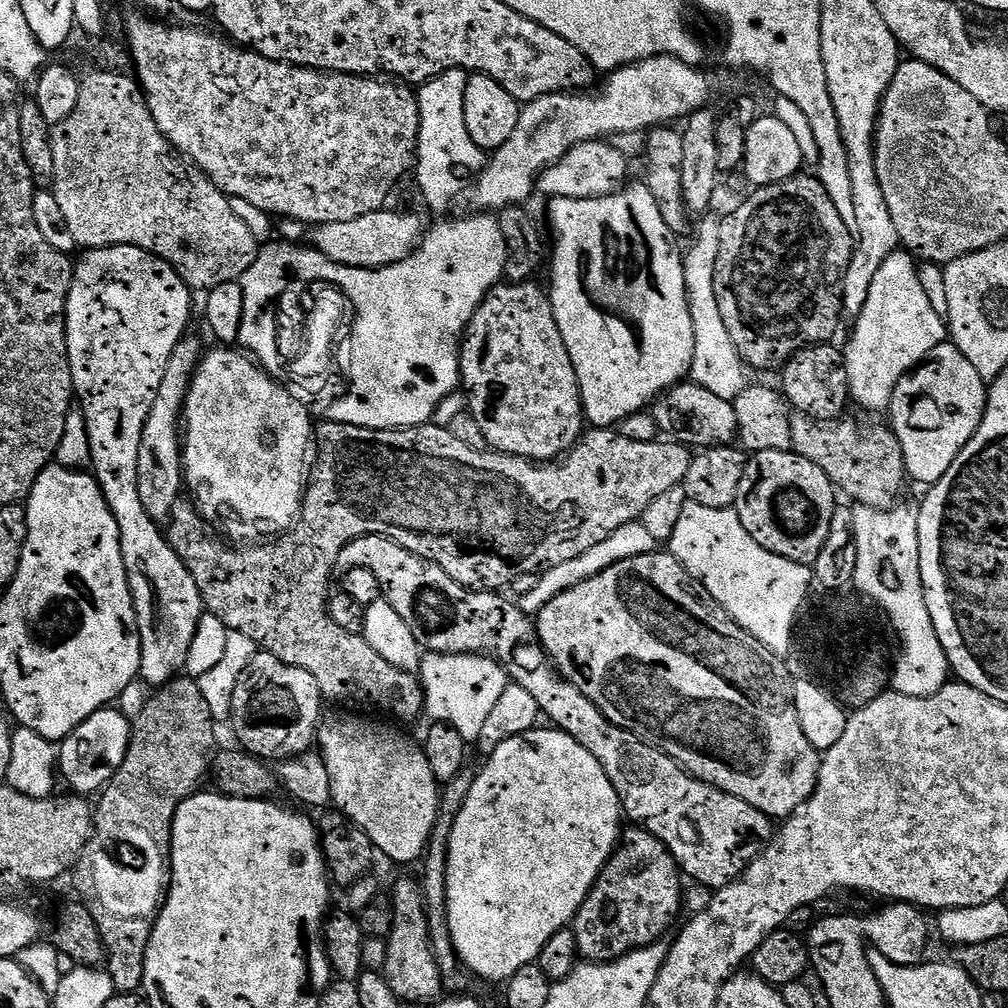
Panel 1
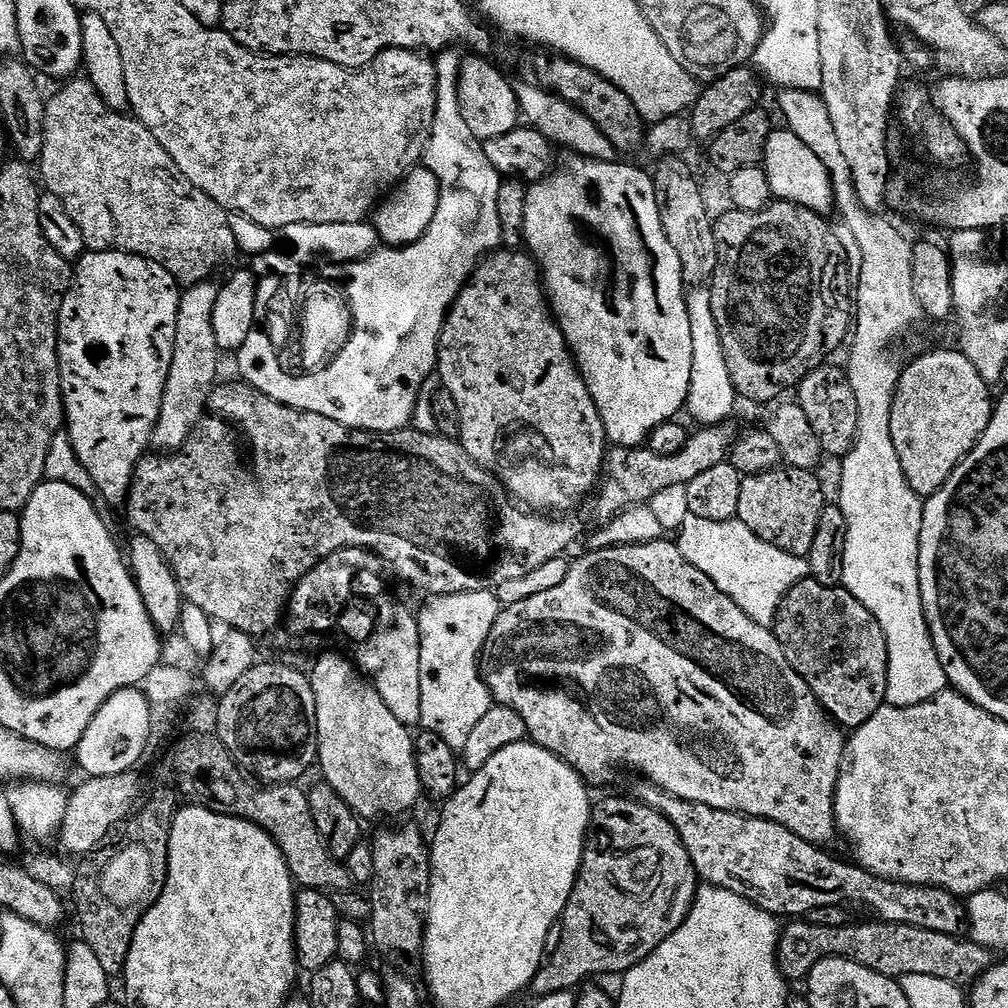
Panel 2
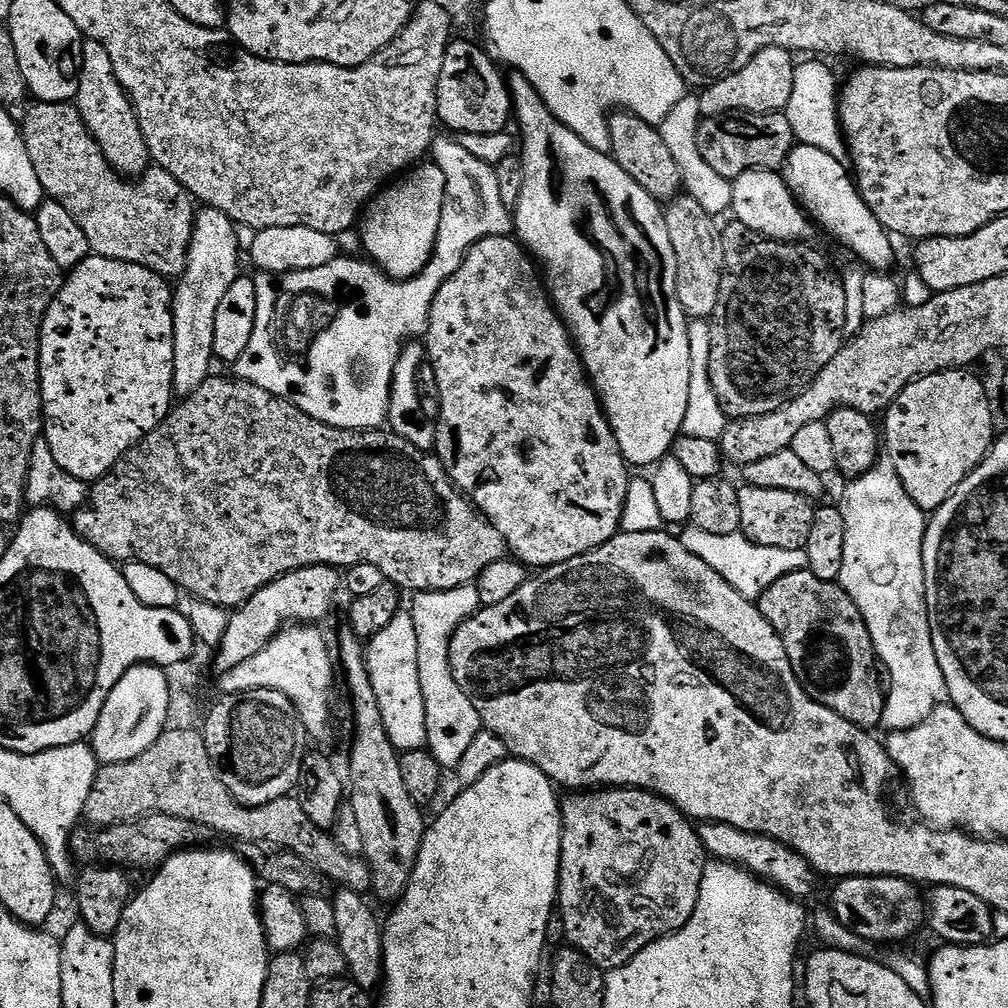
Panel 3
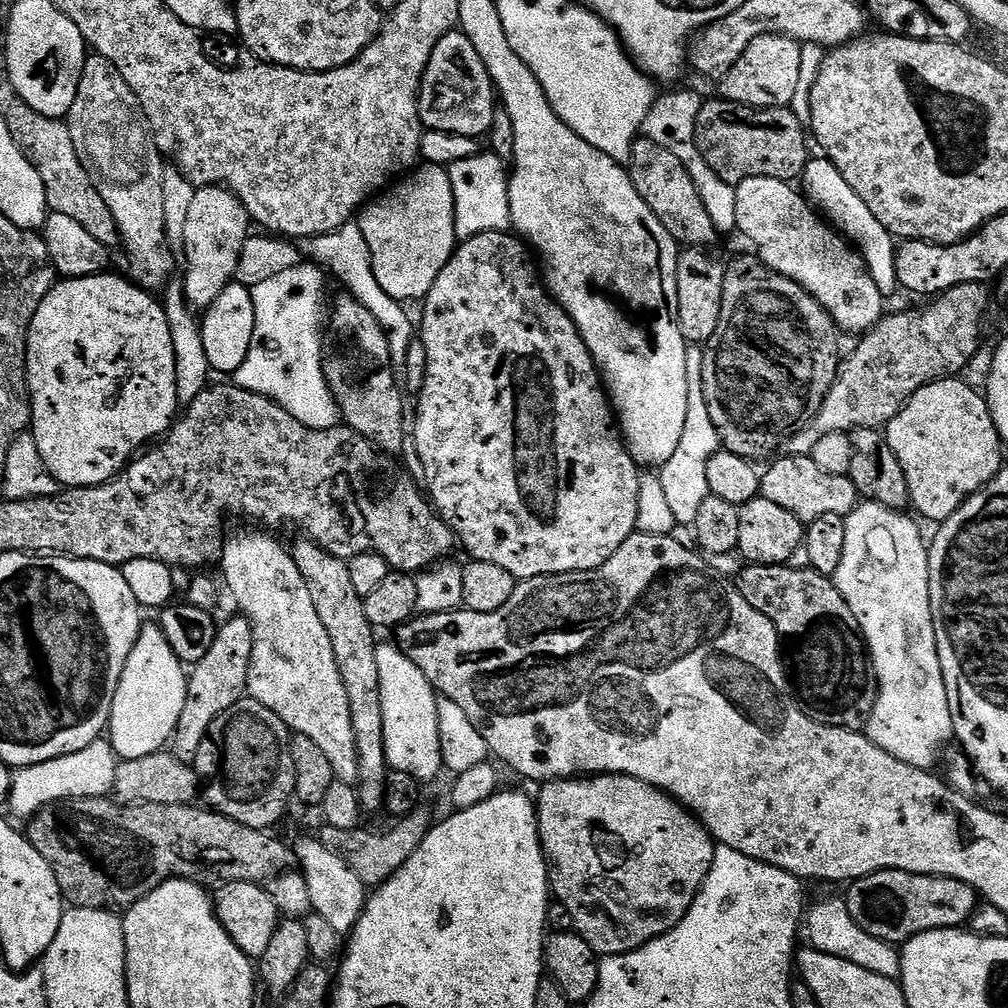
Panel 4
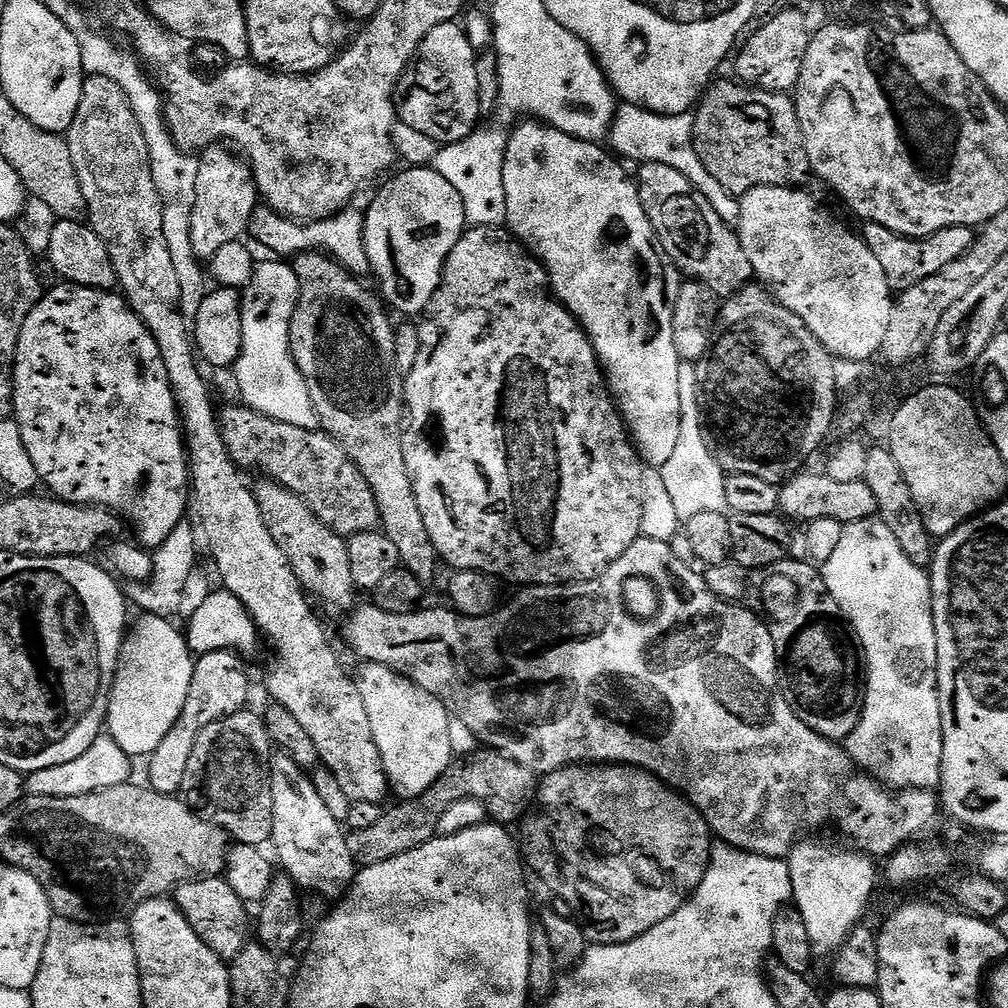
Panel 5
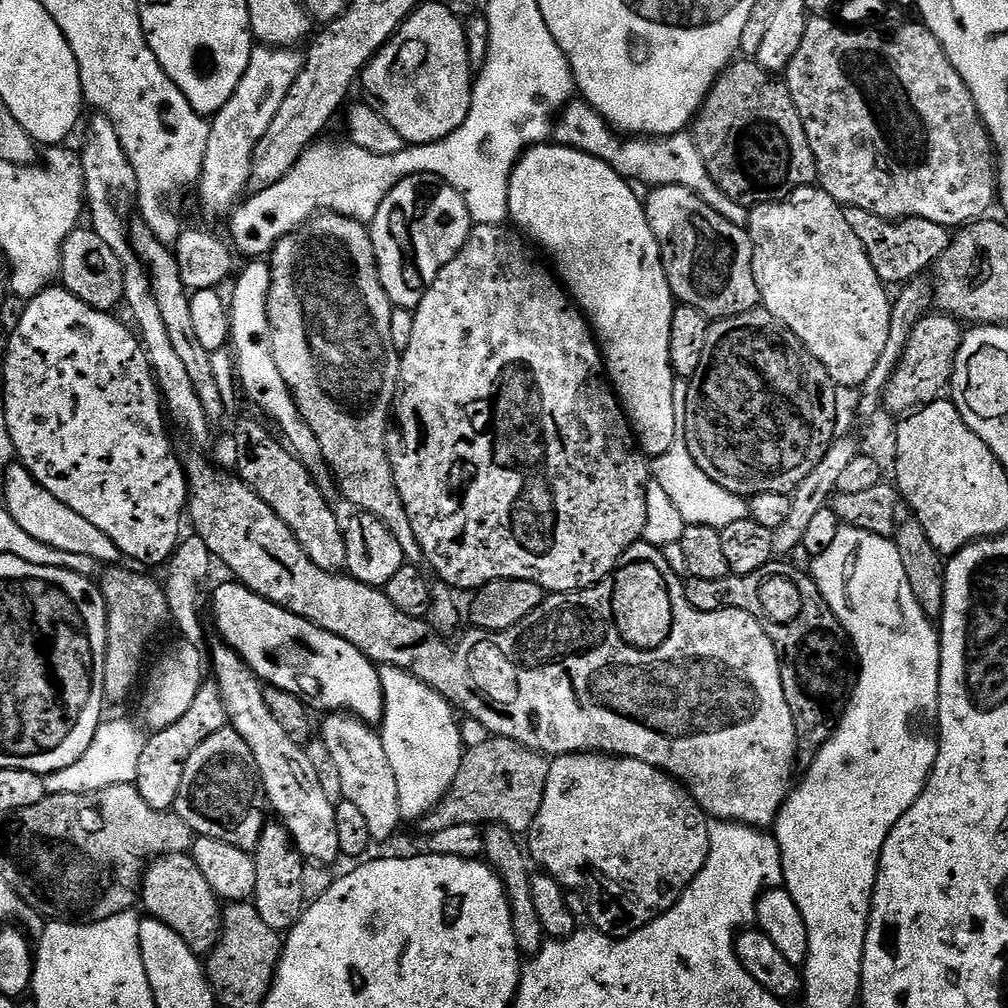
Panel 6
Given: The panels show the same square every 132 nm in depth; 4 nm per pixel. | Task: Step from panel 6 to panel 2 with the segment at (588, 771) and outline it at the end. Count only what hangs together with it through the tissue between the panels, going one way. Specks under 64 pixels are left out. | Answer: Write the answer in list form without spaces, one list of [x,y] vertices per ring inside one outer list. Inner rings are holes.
[[[612,796],[609,800],[602,801],[601,804],[599,801],[592,810],[592,826],[588,830],[588,839],[584,841],[580,873],[576,875],[574,890],[564,907],[562,946],[558,946],[558,950],[547,957],[546,963],[541,967],[538,975],[532,979],[530,992],[533,992],[533,997],[539,998],[541,996],[549,996],[555,992],[579,989],[585,982],[591,981],[588,980],[591,976],[608,976],[611,972],[617,972],[617,974],[629,972],[633,966],[645,960],[658,946],[662,946],[662,942],[666,942],[666,938],[670,938],[670,934],[674,934],[674,930],[678,930],[684,924],[684,919],[688,917],[688,913],[692,911],[693,904],[696,903],[697,887],[698,877],[694,866],[690,862],[690,854],[686,854],[686,846],[682,846],[682,838],[678,834],[678,830],[666,817],[658,814],[658,810],[640,803],[635,798],[623,800],[620,796]]]

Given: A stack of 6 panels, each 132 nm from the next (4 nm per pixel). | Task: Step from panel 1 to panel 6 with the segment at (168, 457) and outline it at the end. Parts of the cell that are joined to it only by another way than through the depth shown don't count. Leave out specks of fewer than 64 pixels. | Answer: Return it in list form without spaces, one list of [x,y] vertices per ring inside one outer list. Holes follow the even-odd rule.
[[[292,46],[253,47],[250,66],[246,66],[246,74],[242,74],[242,82],[238,82],[238,90],[234,90],[230,102],[226,102],[226,106],[222,106],[222,110],[211,117],[210,142],[206,142],[206,154],[198,181],[200,204],[204,207],[206,215],[227,217],[245,195],[248,178],[252,173],[254,150],[262,134],[270,130],[270,122],[274,122],[274,114],[278,114],[278,106],[286,102],[290,94],[290,86],[294,86],[304,66],[304,56],[296,51],[297,49]]]

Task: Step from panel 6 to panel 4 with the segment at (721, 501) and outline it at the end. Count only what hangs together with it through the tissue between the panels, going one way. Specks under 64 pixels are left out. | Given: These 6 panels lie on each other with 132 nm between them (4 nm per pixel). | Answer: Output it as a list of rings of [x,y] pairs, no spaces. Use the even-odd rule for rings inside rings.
[[[689,347],[686,354],[686,427],[682,430],[682,439],[678,441],[678,450],[670,457],[658,475],[662,482],[662,491],[666,494],[667,505],[674,514],[677,524],[691,525],[698,518],[698,509],[710,494],[706,480],[706,466],[716,452],[721,451],[720,435],[714,430],[714,421],[710,418],[710,410],[706,410],[706,394],[702,382],[702,366],[704,365],[704,348]]]

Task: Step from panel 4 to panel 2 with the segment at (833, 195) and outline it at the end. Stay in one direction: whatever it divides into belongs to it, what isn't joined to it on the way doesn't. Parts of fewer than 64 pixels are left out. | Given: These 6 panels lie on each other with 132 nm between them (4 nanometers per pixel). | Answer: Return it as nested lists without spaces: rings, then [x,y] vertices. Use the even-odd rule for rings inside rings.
[[[773,130],[766,142],[762,167],[776,200],[785,200],[821,214],[833,211],[832,176],[826,166],[822,166],[818,154],[814,154],[814,150],[810,150],[802,138],[787,130]]]

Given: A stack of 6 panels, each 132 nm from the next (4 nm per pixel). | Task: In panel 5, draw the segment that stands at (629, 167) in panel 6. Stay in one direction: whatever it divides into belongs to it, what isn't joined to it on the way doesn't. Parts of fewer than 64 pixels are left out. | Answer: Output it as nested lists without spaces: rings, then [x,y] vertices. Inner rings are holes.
[[[621,103],[612,126],[608,130],[607,143],[612,143],[611,151],[625,161],[636,160],[640,164],[661,164],[674,166],[678,174],[682,174],[710,202],[710,206],[727,224],[735,225],[740,220],[740,202],[737,197],[730,195],[714,179],[714,174],[702,166],[702,158],[694,150],[692,141],[693,117],[683,112],[677,116],[663,116],[657,112],[647,112],[637,104]]]

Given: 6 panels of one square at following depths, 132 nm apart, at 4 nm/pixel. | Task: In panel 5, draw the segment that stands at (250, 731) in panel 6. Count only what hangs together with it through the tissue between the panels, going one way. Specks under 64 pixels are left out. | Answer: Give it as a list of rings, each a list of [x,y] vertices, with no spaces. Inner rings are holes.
[[[283,754],[273,755],[272,758],[272,793],[274,794],[274,830],[272,831],[272,839],[270,841],[271,847],[276,847],[275,859],[278,861],[280,859],[280,864],[282,867],[283,875],[288,876],[294,883],[296,883],[297,889],[303,890],[308,894],[315,894],[325,898],[340,898],[347,893],[348,889],[352,886],[352,881],[356,878],[356,873],[358,871],[358,865],[355,860],[353,860],[350,854],[350,846],[348,845],[348,837],[346,835],[345,829],[342,827],[341,821],[334,818],[334,814],[330,814],[330,810],[326,810],[326,805],[322,803],[321,796],[318,795],[318,790],[314,790],[312,785],[312,777],[303,768],[299,768],[290,757]]]

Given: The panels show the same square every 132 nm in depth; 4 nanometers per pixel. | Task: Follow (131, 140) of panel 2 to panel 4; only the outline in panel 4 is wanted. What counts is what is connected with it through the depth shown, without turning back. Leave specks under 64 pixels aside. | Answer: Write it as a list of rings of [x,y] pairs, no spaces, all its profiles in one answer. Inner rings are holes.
[[[12,98],[2,114],[6,118],[6,126],[10,126],[14,142],[23,150],[34,170],[38,170],[42,186],[46,186],[49,209],[66,214],[66,218],[74,218],[78,226],[90,230],[90,234],[105,246],[115,245],[118,240],[116,223],[106,202],[102,202],[102,194],[94,190],[82,162],[78,162],[78,150],[74,150],[74,138],[70,138],[67,123],[63,119],[55,120],[46,114],[38,114],[38,110],[26,106],[26,102],[19,98]]]

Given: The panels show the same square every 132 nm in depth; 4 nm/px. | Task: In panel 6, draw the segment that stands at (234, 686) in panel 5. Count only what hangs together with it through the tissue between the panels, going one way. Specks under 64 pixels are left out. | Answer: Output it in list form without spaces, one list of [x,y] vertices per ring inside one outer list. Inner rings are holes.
[[[215,682],[201,684],[194,702],[190,702],[190,710],[178,718],[169,728],[153,731],[144,741],[142,758],[138,758],[138,770],[134,781],[136,789],[154,806],[154,810],[163,812],[175,809],[178,798],[178,786],[182,786],[182,774],[190,754],[210,738],[218,730],[222,730],[228,724],[228,715],[224,699],[220,693],[220,687]]]

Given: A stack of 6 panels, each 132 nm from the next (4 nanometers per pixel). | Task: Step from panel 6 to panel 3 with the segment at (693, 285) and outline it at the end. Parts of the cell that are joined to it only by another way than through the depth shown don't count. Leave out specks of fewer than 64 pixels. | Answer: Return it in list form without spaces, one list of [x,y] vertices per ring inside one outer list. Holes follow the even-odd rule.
[[[616,110],[609,115],[608,129],[610,130],[610,155],[613,160],[646,190],[655,200],[661,202],[671,202],[676,199],[682,188],[678,162],[674,162],[674,154],[670,154],[670,149],[666,147],[666,142],[662,139],[659,127],[650,122],[642,122],[632,112]]]

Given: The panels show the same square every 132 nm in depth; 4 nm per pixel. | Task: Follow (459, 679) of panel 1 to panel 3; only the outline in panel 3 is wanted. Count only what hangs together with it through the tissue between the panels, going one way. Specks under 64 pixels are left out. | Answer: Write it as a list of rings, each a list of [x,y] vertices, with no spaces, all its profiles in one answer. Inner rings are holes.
[[[464,585],[450,591],[419,591],[415,595],[410,611],[418,641],[418,678],[426,707],[427,747],[441,769],[454,770],[482,725],[478,710],[453,677],[449,666],[449,642],[457,628],[479,611],[479,592],[473,585]]]

